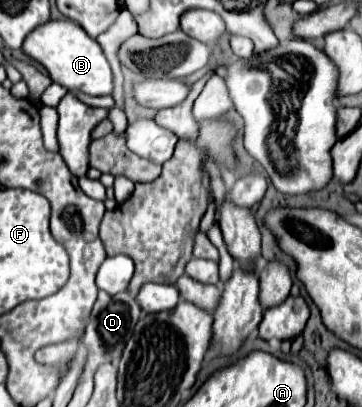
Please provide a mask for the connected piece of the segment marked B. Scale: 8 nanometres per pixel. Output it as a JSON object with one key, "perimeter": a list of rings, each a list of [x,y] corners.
{"perimeter":[[[49,20],[35,28],[23,44],[23,52],[45,66],[49,78],[71,92],[85,92],[89,96],[105,96],[113,92],[113,72],[111,66],[97,44],[95,38],[87,36],[87,32],[73,24],[71,20]]]}

